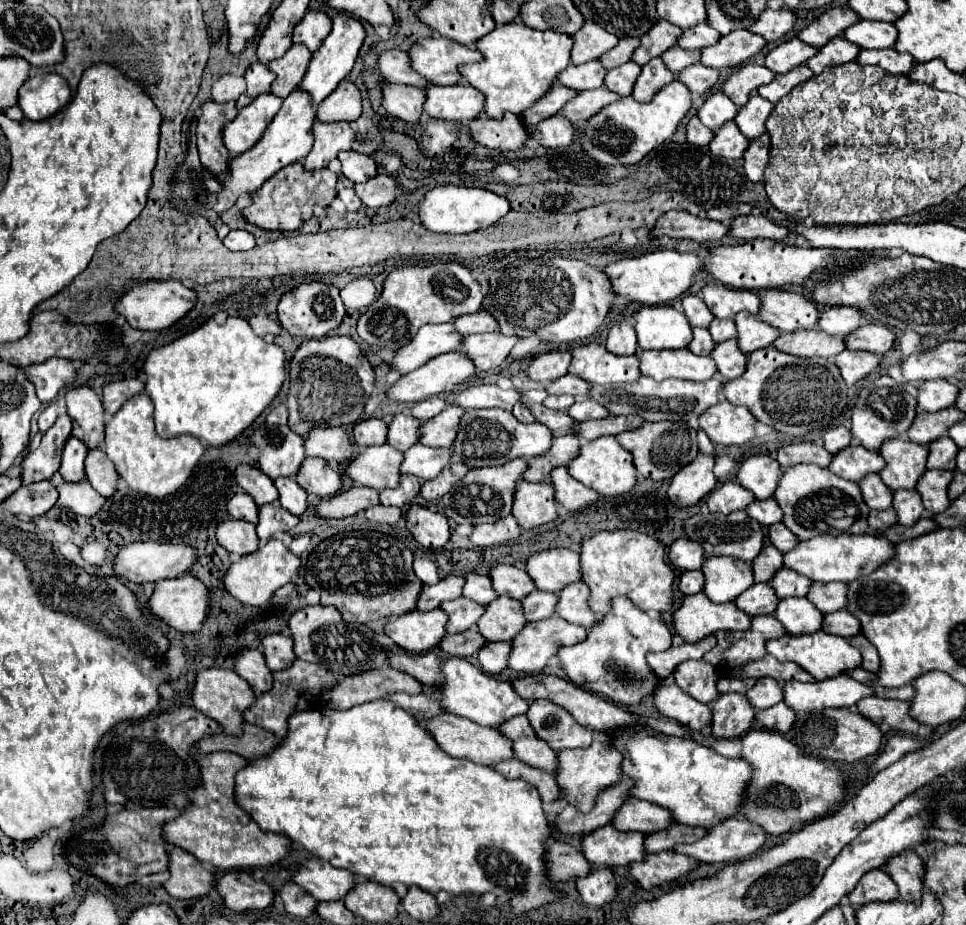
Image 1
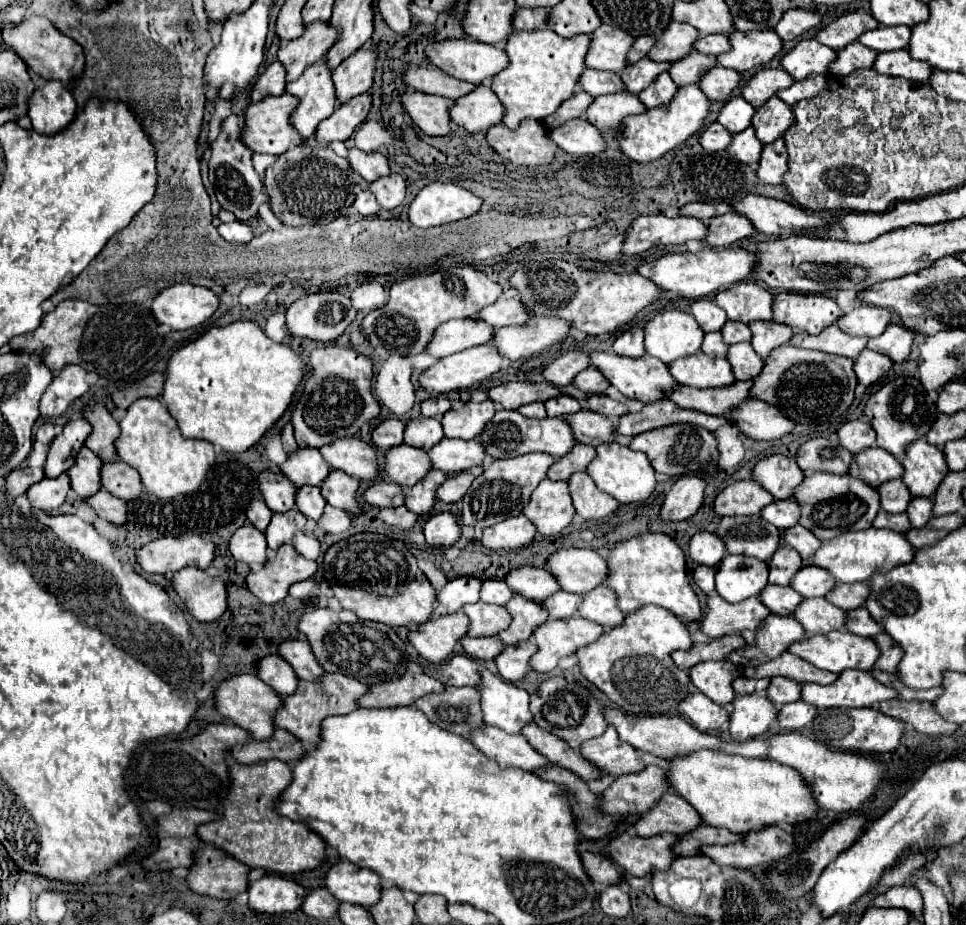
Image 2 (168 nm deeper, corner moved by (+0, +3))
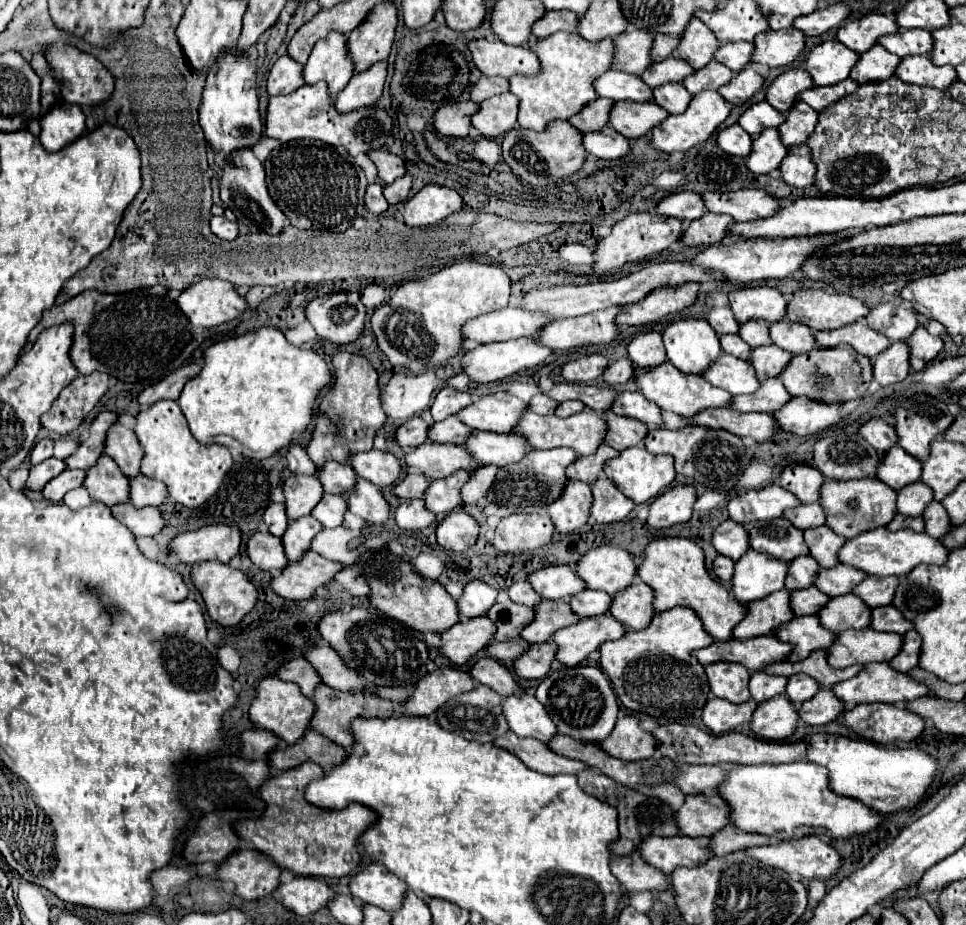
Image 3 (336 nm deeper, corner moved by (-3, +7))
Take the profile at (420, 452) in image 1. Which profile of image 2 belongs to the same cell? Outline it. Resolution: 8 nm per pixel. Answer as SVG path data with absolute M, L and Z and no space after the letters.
M443 438L439 444L427 450L431 456L431 466L441 472L463 472L477 466L485 458L485 450L477 440L449 440Z

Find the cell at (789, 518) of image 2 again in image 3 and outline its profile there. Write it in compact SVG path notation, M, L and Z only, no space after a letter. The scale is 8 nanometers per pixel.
M818 502L802 504L798 508L792 508L784 516L786 516L786 520L792 520L792 524L796 528L800 528L800 530L816 528L816 526L826 524L826 512L824 512L824 508Z

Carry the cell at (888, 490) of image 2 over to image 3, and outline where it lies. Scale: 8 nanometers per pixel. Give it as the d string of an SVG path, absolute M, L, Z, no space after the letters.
M914 482L898 492L898 512L904 516L922 516L926 506L934 500L934 492L922 482Z

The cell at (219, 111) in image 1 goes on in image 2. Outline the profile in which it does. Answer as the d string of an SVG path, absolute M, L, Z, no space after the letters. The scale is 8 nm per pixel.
M231 114L229 118L223 120L219 136L211 142L209 182L215 186L215 196L217 196L219 204L225 210L233 212L237 216L237 220L245 222L245 220L257 216L257 210L261 204L267 202L267 196L263 192L263 182L261 182L259 174L253 170L251 150L245 144L241 144L239 132L241 132L241 128L239 128L239 120L235 114Z

